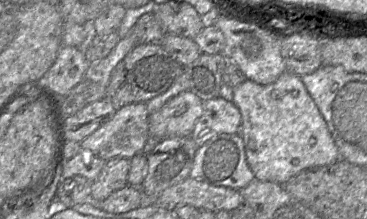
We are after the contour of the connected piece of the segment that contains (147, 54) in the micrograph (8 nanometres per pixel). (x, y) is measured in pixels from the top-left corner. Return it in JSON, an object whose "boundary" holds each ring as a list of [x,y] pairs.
{"boundary":[[[160,43],[137,44],[112,70],[105,97],[117,109],[131,103],[146,103],[169,89],[184,73],[184,67],[177,62]]]}

